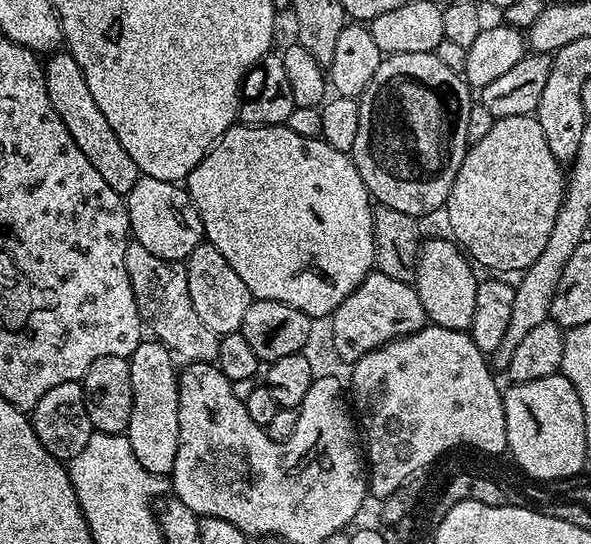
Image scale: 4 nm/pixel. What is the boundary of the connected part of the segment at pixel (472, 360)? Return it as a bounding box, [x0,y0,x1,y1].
[350,323,507,498]

